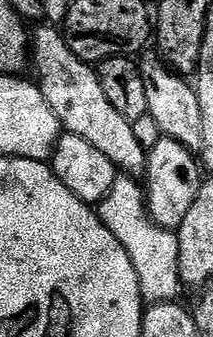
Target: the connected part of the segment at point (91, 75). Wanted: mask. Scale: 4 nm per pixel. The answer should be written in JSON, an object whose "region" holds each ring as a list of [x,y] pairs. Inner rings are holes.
{"region":[[[44,25],[34,28],[33,38],[29,43],[29,63],[35,66],[34,82],[39,84],[45,101],[49,101],[49,109],[57,113],[60,128],[68,135],[85,137],[89,145],[105,153],[109,161],[122,174],[139,177],[147,170],[148,151],[138,144],[133,134],[131,120],[121,117],[113,105],[105,98],[101,89],[99,72],[92,64],[87,63],[63,39],[63,32],[58,26]]]}

